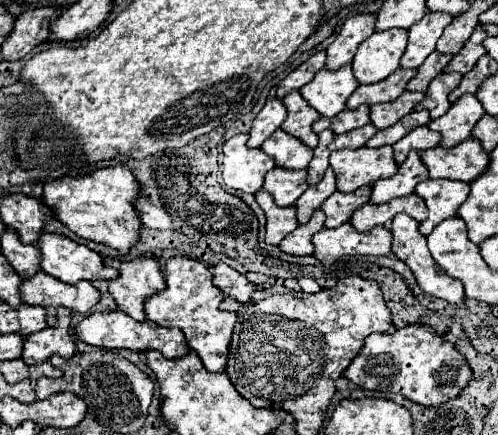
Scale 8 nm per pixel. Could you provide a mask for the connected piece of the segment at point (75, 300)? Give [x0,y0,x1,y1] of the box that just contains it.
[20,270,100,326]

